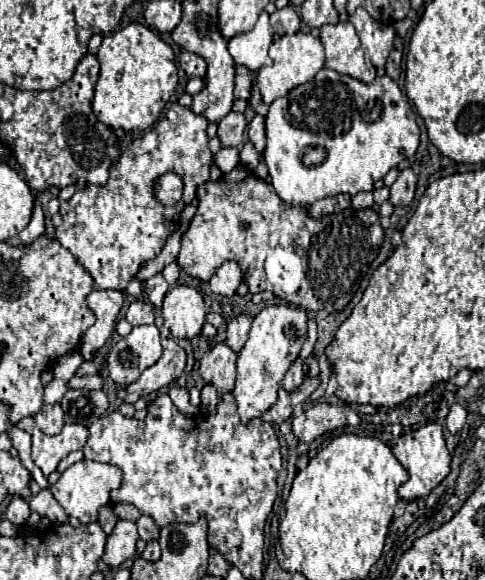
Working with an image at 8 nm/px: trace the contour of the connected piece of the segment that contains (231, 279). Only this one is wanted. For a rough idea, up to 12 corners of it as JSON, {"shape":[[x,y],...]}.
{"shape":[[225,261],[209,279],[213,293],[231,297],[241,281],[239,265]]}

